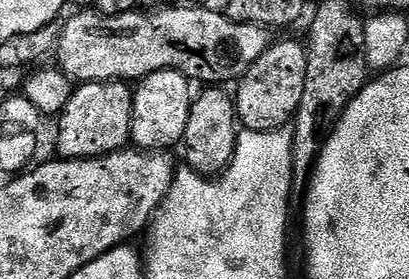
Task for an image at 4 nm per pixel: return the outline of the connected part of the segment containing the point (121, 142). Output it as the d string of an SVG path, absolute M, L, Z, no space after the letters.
M86 82L77 85L70 96L70 104L66 104L63 114L59 115L60 135L56 138L56 146L60 149L59 157L101 158L125 149L132 136L132 95L133 87L126 82Z

